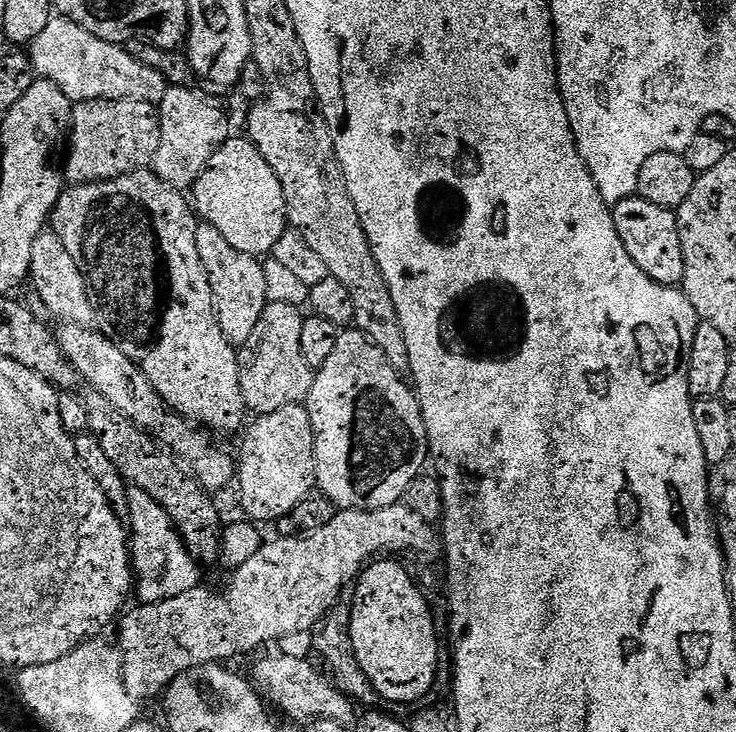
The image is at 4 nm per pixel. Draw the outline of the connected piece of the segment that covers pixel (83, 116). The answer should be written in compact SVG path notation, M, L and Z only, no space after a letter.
M85 100L72 109L72 126L68 165L62 172L69 185L96 184L100 180L113 180L131 172L139 172L151 165L160 145L160 113L157 105L133 100Z

